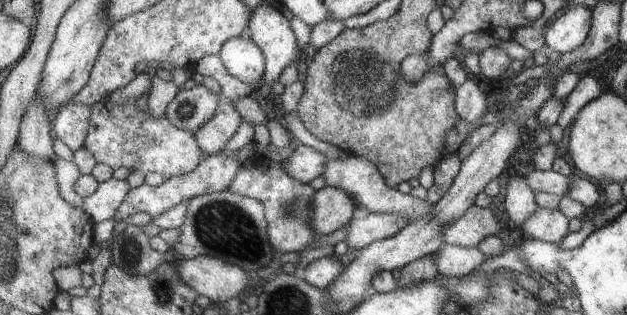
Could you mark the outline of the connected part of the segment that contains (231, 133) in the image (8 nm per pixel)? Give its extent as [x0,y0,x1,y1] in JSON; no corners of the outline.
[195,101,245,157]

